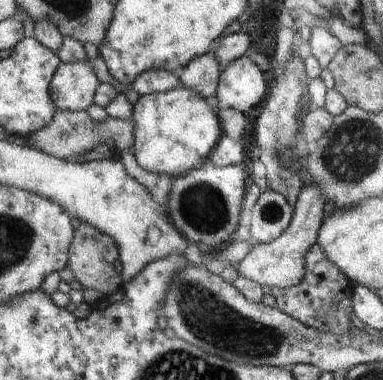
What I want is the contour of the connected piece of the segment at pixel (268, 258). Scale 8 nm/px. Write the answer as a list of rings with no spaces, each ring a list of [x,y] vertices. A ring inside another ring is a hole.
[[[308,181],[298,197],[297,203],[292,207],[291,223],[289,227],[271,243],[256,243],[255,247],[249,249],[249,253],[243,257],[239,264],[239,275],[245,279],[250,279],[260,285],[283,288],[299,283],[301,273],[303,273],[303,255],[315,244],[315,235],[323,219],[323,205],[325,205],[323,193],[319,187]]]

